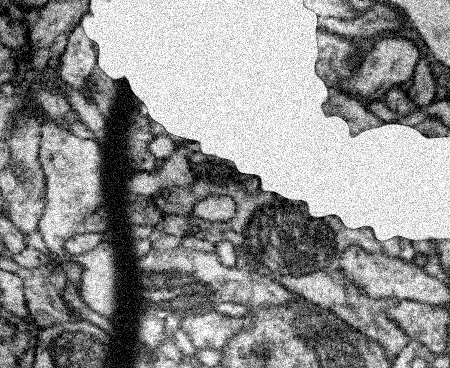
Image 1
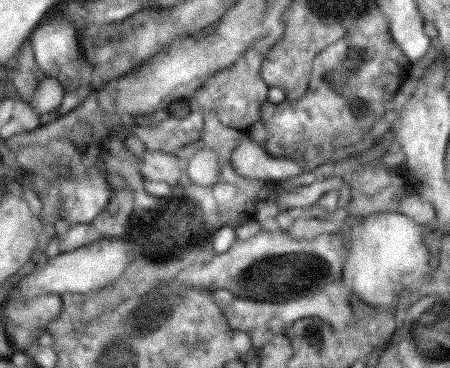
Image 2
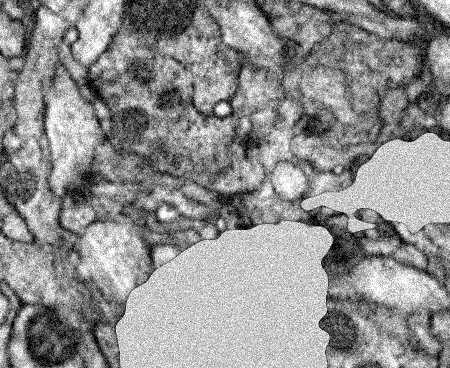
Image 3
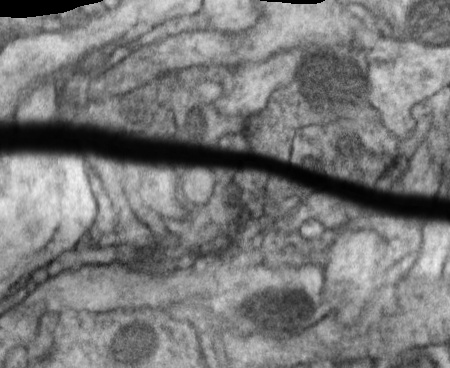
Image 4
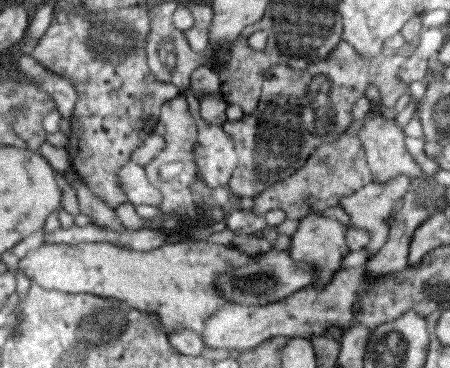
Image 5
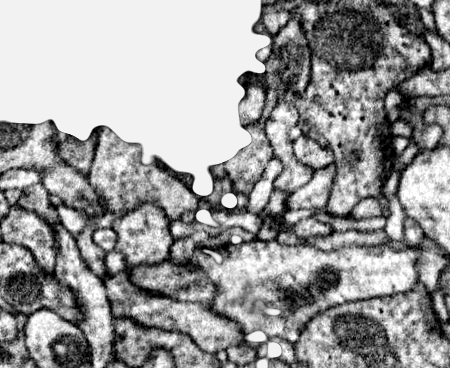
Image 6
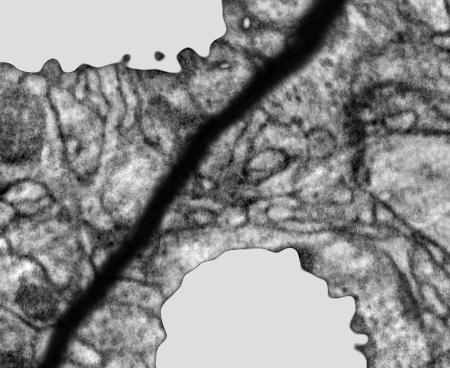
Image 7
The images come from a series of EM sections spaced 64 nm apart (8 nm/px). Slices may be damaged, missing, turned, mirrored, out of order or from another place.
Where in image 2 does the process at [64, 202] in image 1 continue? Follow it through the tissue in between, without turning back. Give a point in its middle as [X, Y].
[421, 131]

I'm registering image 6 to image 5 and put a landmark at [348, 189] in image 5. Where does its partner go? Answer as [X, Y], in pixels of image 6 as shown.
[111, 190]

